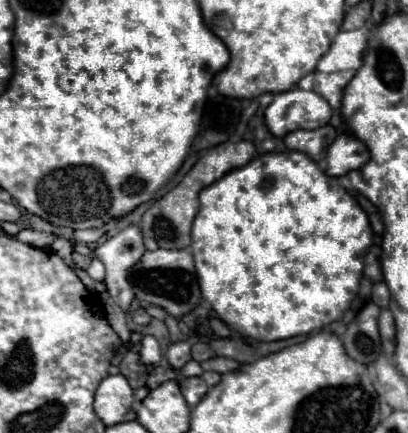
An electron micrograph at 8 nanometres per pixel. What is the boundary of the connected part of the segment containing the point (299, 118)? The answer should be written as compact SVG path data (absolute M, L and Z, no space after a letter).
M290 89L274 95L274 101L266 107L266 113L264 113L266 125L274 137L284 137L294 129L318 129L330 121L330 115L332 111L328 101L322 95L314 91L304 91L304 89Z

